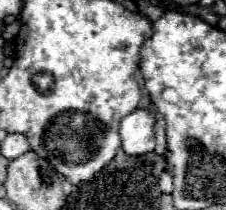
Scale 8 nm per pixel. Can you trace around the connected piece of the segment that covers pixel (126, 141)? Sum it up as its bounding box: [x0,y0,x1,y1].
[120,110,154,156]

